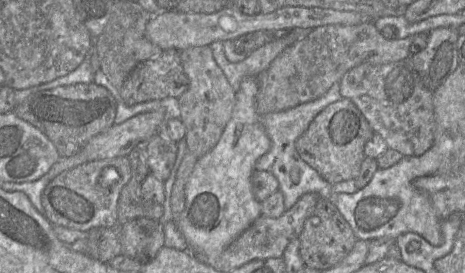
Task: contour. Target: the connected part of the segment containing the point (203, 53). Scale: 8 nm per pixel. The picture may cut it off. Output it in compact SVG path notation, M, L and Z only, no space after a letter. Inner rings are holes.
M210 46L191 47L180 51L181 63L189 78L188 89L177 98L180 119L186 127L187 151L178 168L176 180L171 192L172 221L177 224L185 207L185 187L196 162L209 152L219 141L229 122L236 103L236 92L225 74L216 63Z

